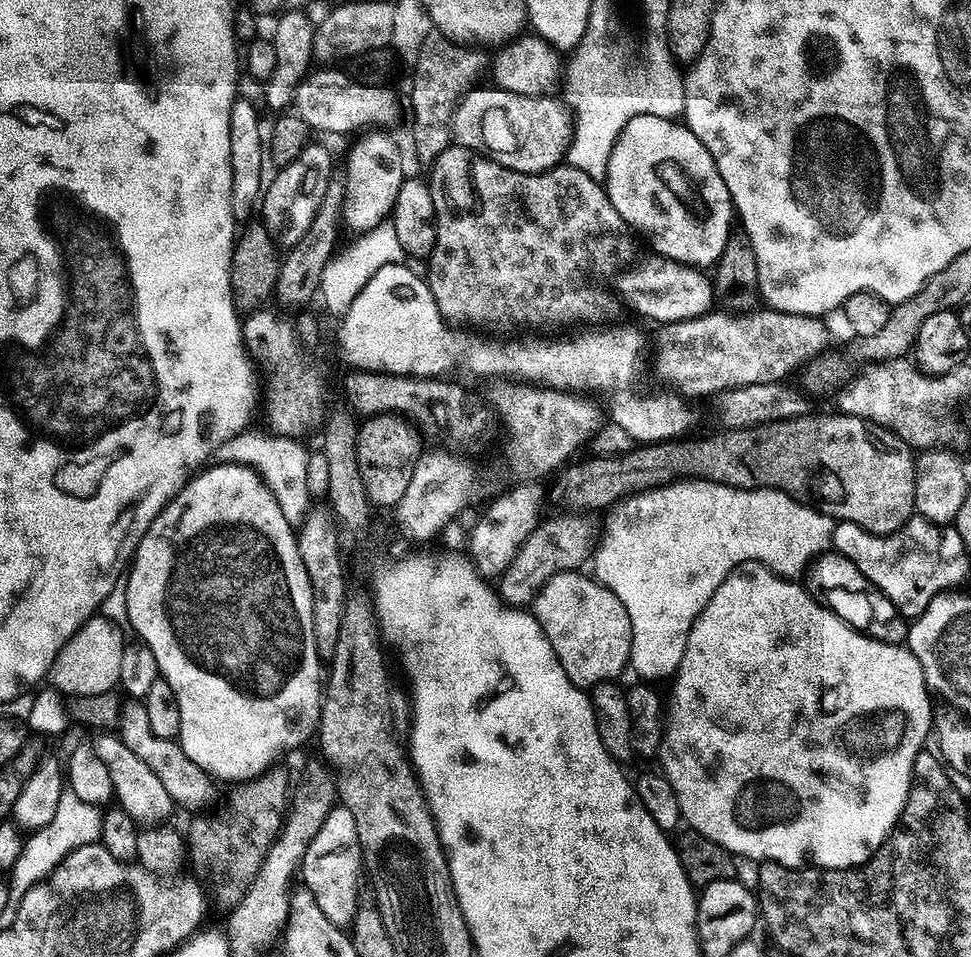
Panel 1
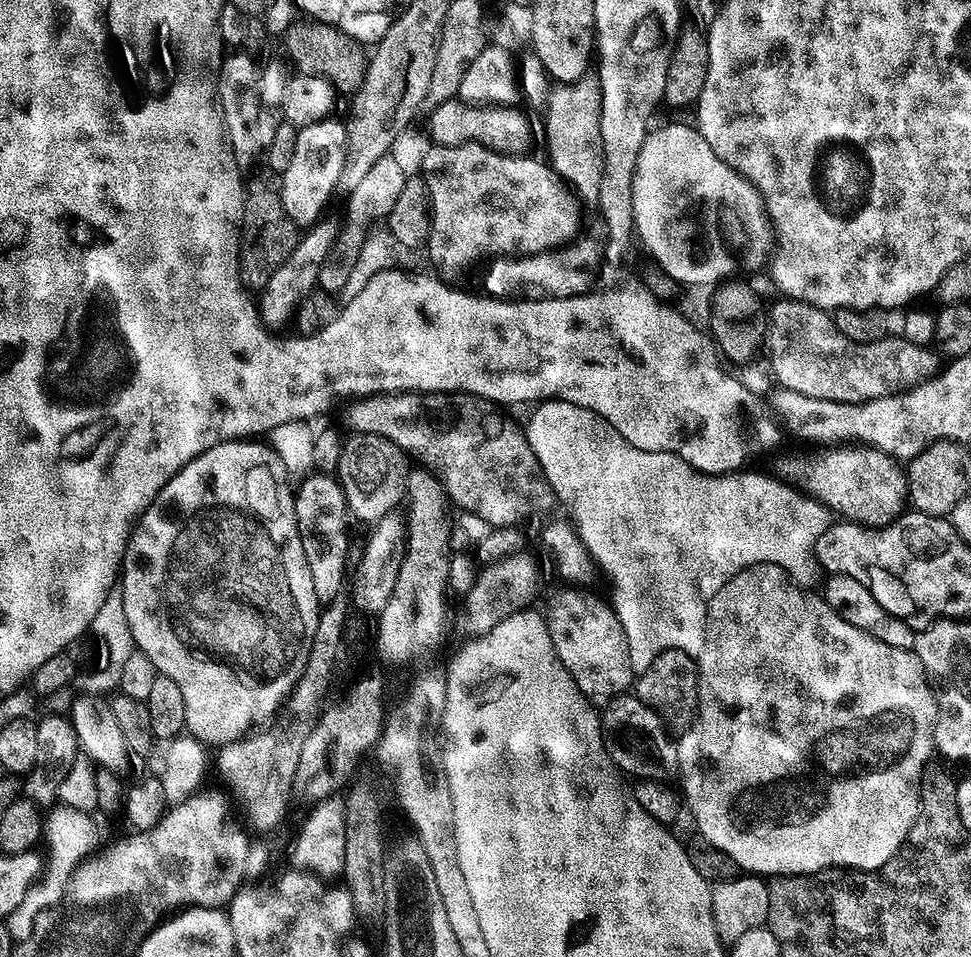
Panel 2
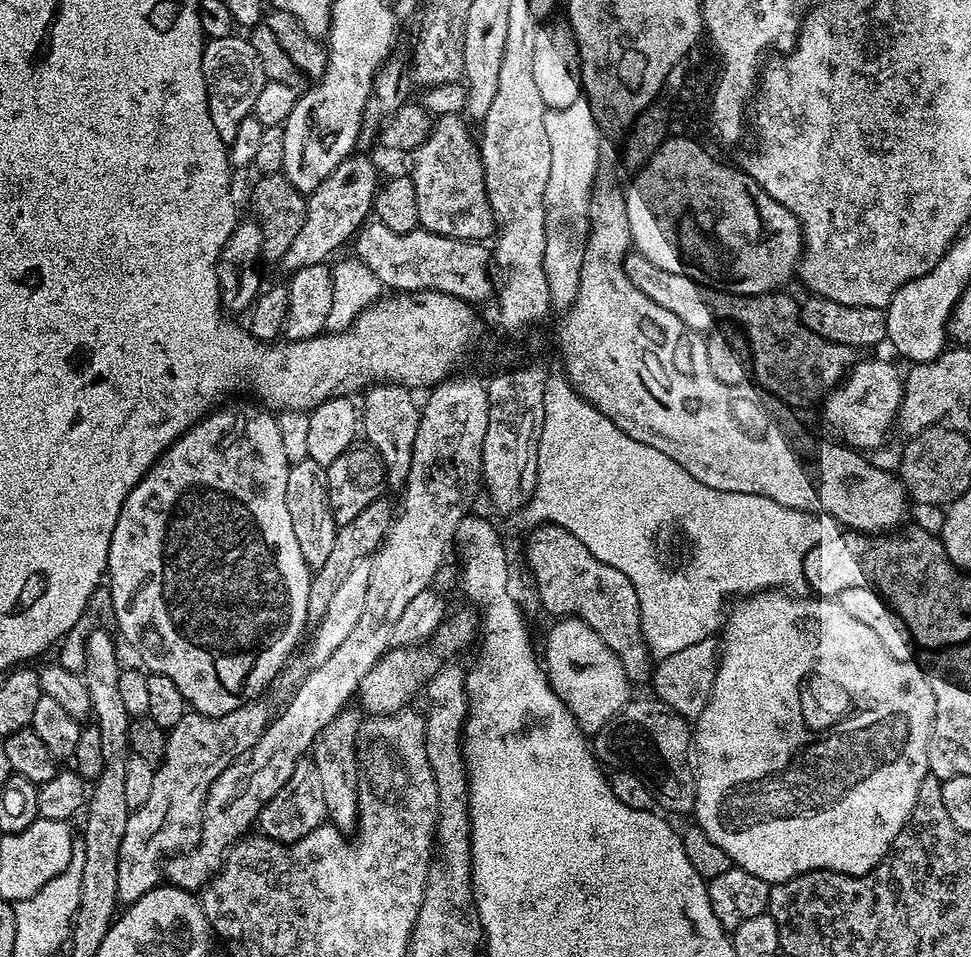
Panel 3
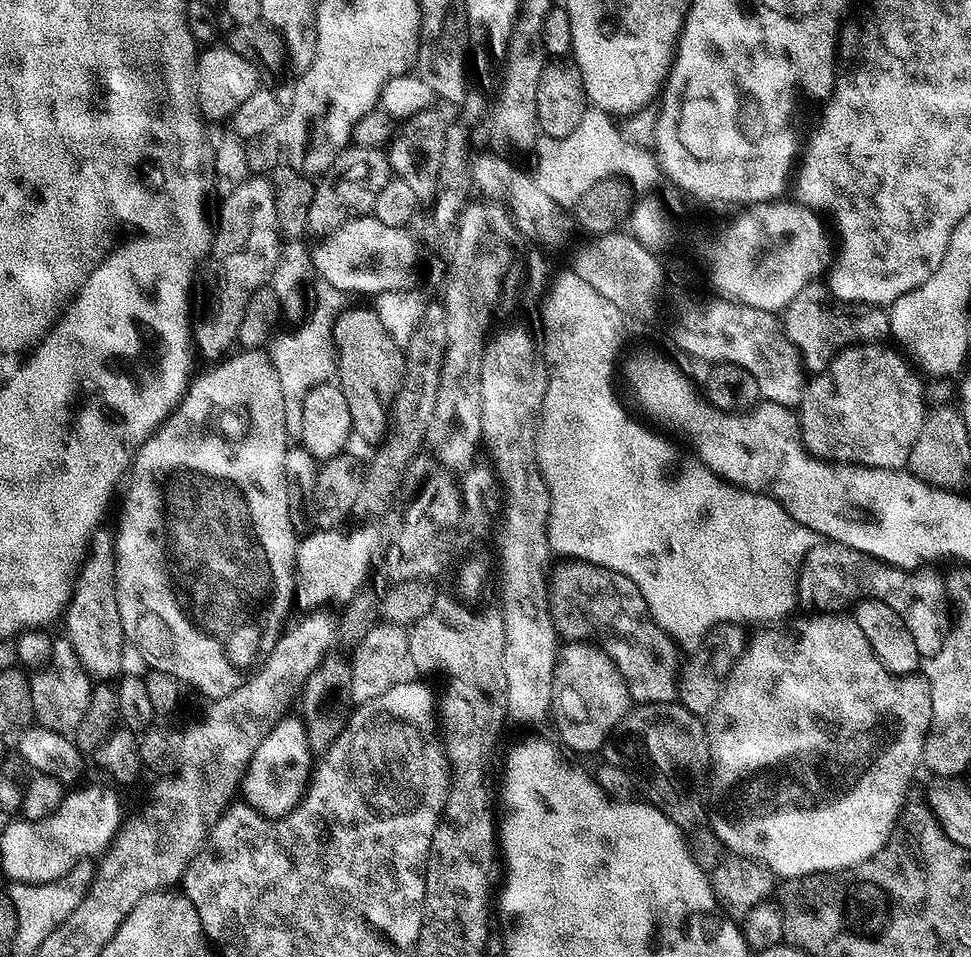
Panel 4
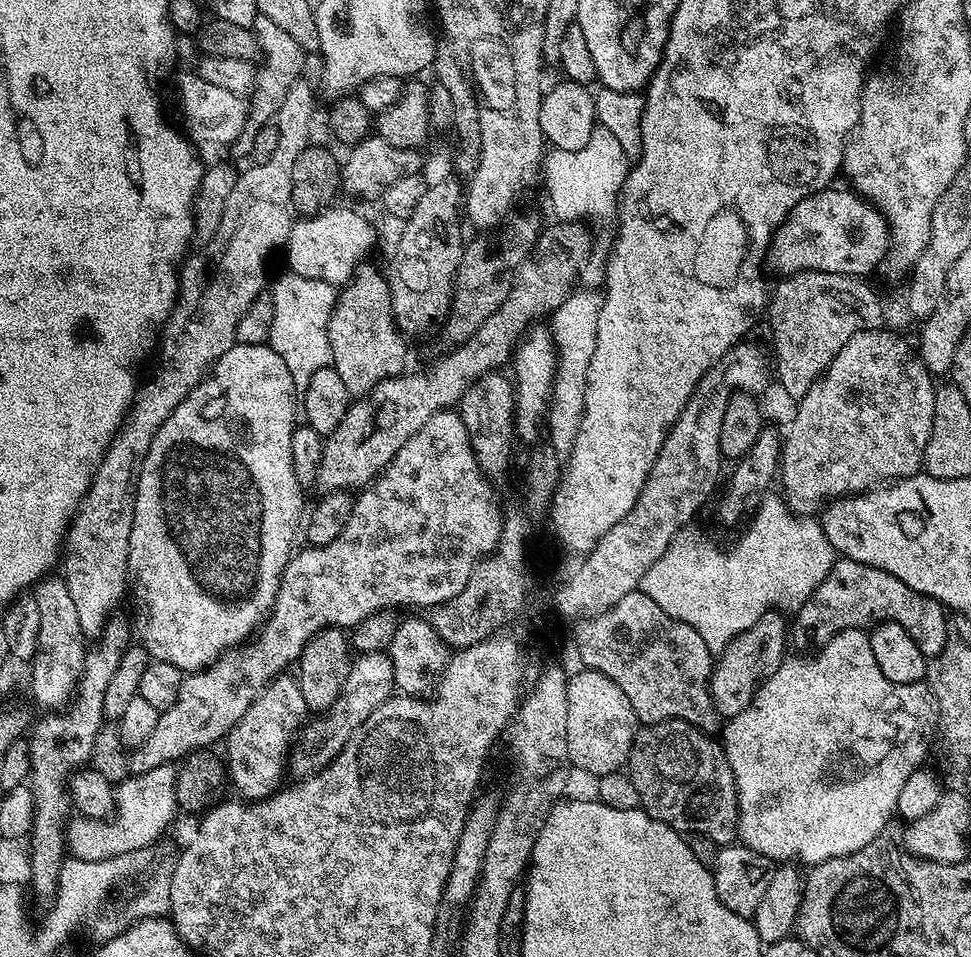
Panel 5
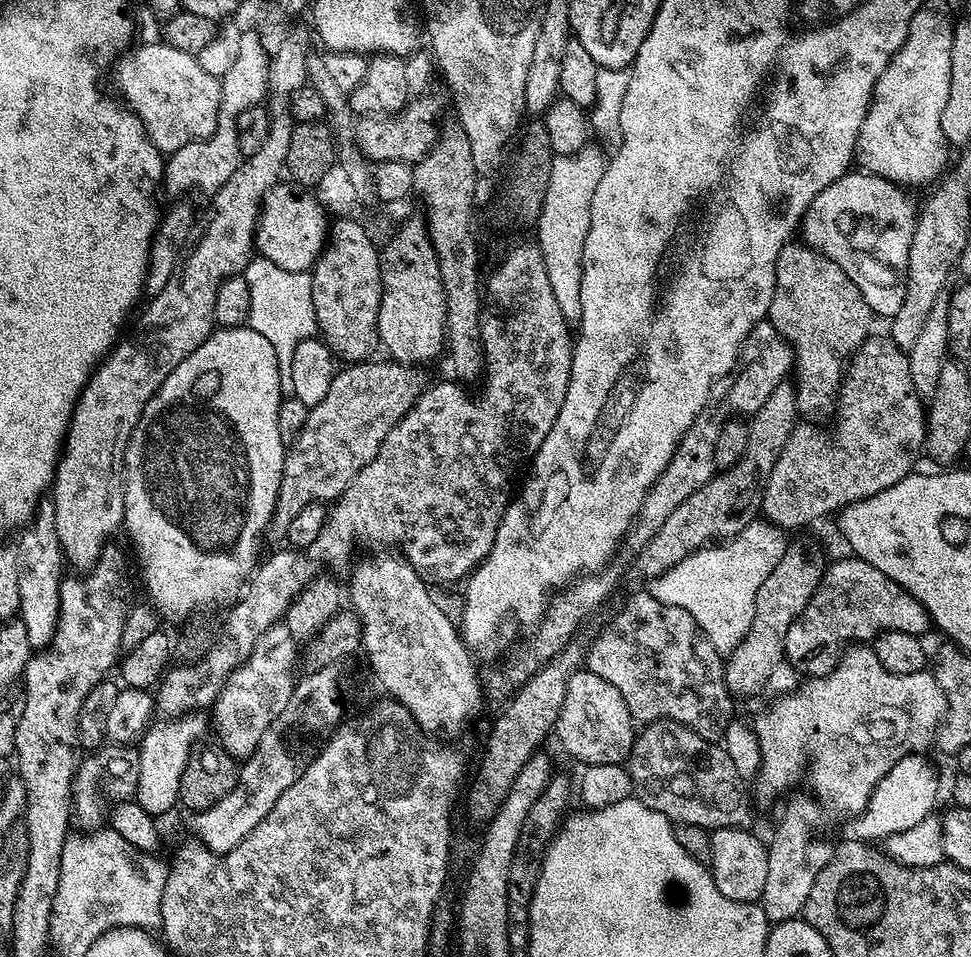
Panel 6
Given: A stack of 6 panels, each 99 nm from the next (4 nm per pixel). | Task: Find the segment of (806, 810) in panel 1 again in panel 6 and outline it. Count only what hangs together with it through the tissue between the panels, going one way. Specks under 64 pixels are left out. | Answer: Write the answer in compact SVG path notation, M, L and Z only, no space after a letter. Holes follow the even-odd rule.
M860 642L855 646L849 647L847 651L841 655L836 669L829 676L818 676L808 678L803 681L805 684L801 686L797 692L792 692L789 696L784 696L757 724L754 724L756 737L760 740L760 770L756 775L758 782L758 794L762 798L772 798L776 792L784 792L791 784L796 784L800 780L800 775L808 768L808 780L812 783L811 791L823 802L836 808L840 812L846 812L849 816L860 814L867 806L868 800L871 798L872 792L876 788L876 784L883 779L884 775L891 770L900 759L907 756L915 756L927 753L927 748L934 744L938 736L938 729L943 721L948 703L944 697L944 691L940 688L939 682L931 671L915 672L914 674L890 674L890 670L886 670L886 666L882 666L882 662L878 662L878 654L875 647L869 646L867 643Z

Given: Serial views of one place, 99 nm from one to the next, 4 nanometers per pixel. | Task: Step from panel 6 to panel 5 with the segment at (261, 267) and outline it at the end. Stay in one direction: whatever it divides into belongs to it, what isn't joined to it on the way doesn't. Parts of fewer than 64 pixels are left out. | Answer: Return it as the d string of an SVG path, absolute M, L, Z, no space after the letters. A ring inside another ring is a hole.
M287 274L280 284L273 283L270 297L273 304L273 324L270 326L267 345L286 362L293 373L314 373L332 363L328 348L328 316L336 304L337 289L321 280Z

